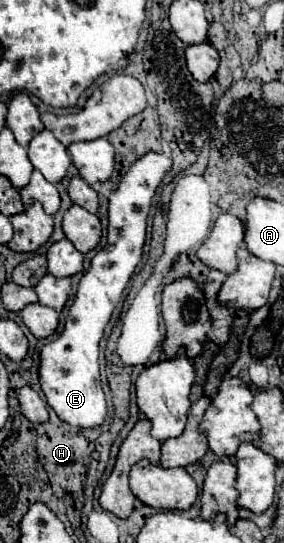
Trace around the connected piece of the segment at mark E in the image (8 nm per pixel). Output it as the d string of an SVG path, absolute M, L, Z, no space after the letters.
M149 151L131 165L131 169L119 181L117 189L109 195L107 245L91 259L89 269L81 277L61 337L41 349L41 389L59 419L69 425L87 429L97 427L105 421L107 403L99 385L99 341L117 301L125 291L125 285L129 283L137 263L141 261L151 199L169 169L171 159L167 155Z

